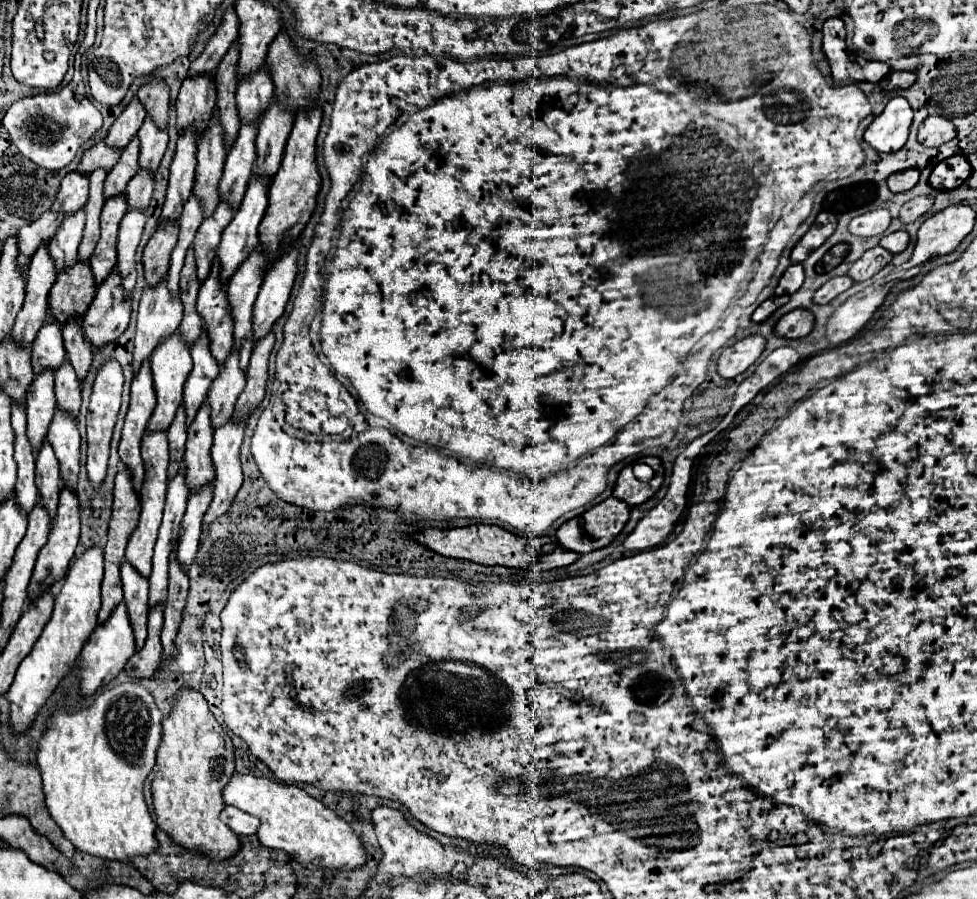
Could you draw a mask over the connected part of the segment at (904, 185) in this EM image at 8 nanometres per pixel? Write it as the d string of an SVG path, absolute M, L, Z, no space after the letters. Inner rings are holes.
M905 169L905 171L897 171L887 179L887 185L891 191L899 193L899 191L909 191L917 185L919 181L919 171L917 169Z

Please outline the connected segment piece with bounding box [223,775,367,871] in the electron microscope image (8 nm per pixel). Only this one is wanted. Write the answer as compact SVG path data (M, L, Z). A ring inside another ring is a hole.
M233 775L223 791L227 805L239 807L245 813L259 817L261 825L257 831L259 841L269 849L281 849L291 859L307 867L317 869L347 869L353 871L367 861L367 851L361 839L353 833L351 825L327 809L321 801L307 795L297 785L277 783L265 777Z

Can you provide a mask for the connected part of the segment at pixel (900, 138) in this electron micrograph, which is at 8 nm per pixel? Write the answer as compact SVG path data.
M895 97L887 103L885 111L873 119L865 131L865 141L877 151L899 151L909 137L909 127L913 121L913 109L907 99Z

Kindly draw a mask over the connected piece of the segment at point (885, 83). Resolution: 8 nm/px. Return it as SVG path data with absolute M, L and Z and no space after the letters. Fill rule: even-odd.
M891 71L887 77L883 77L881 79L881 87L885 89L885 91L893 91L893 89L907 89L907 87L911 87L913 83L915 83L915 73L911 73L911 71Z

